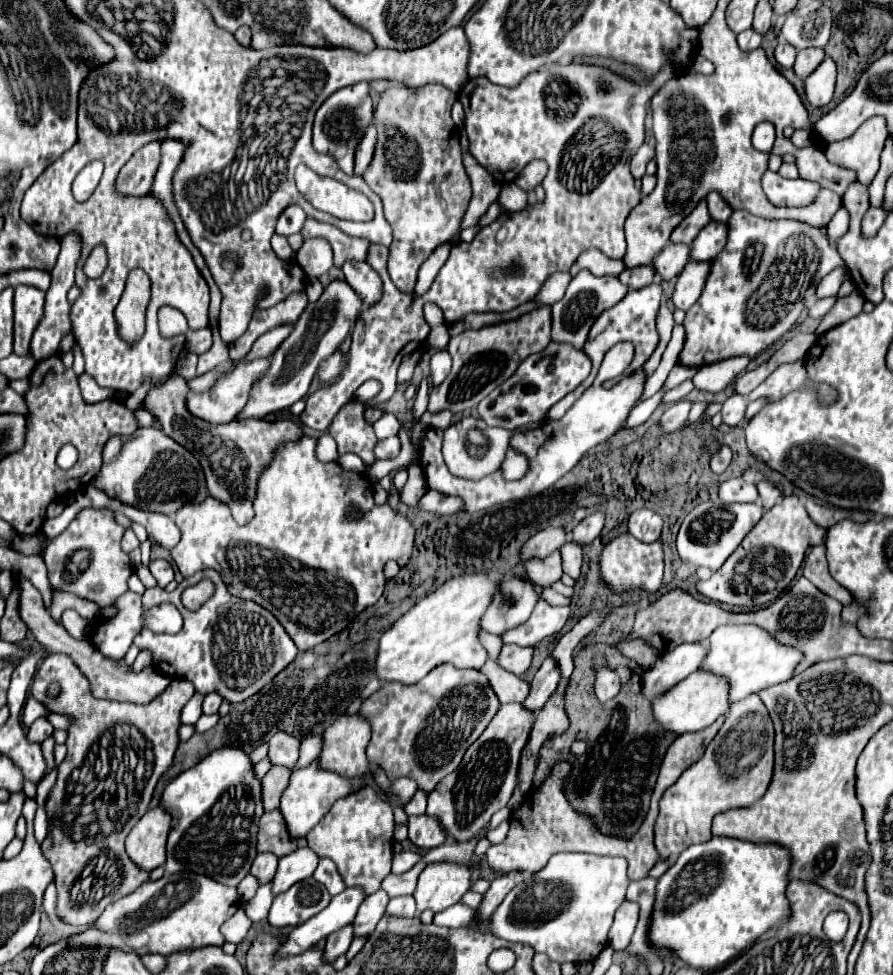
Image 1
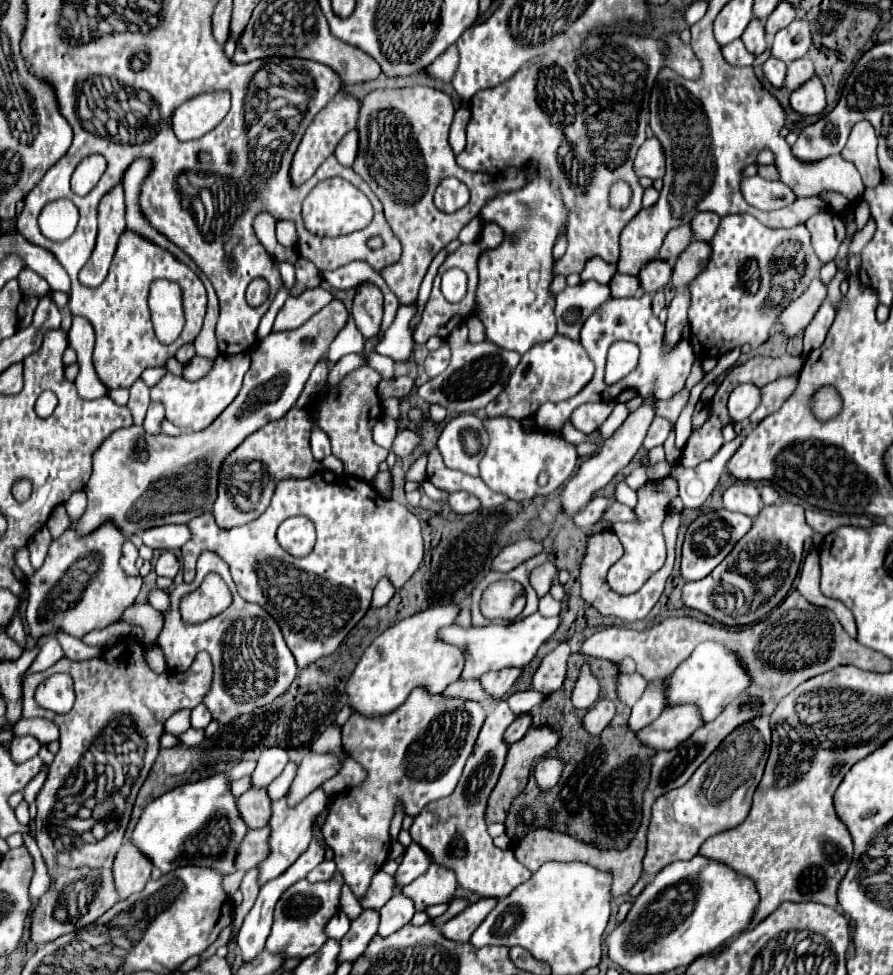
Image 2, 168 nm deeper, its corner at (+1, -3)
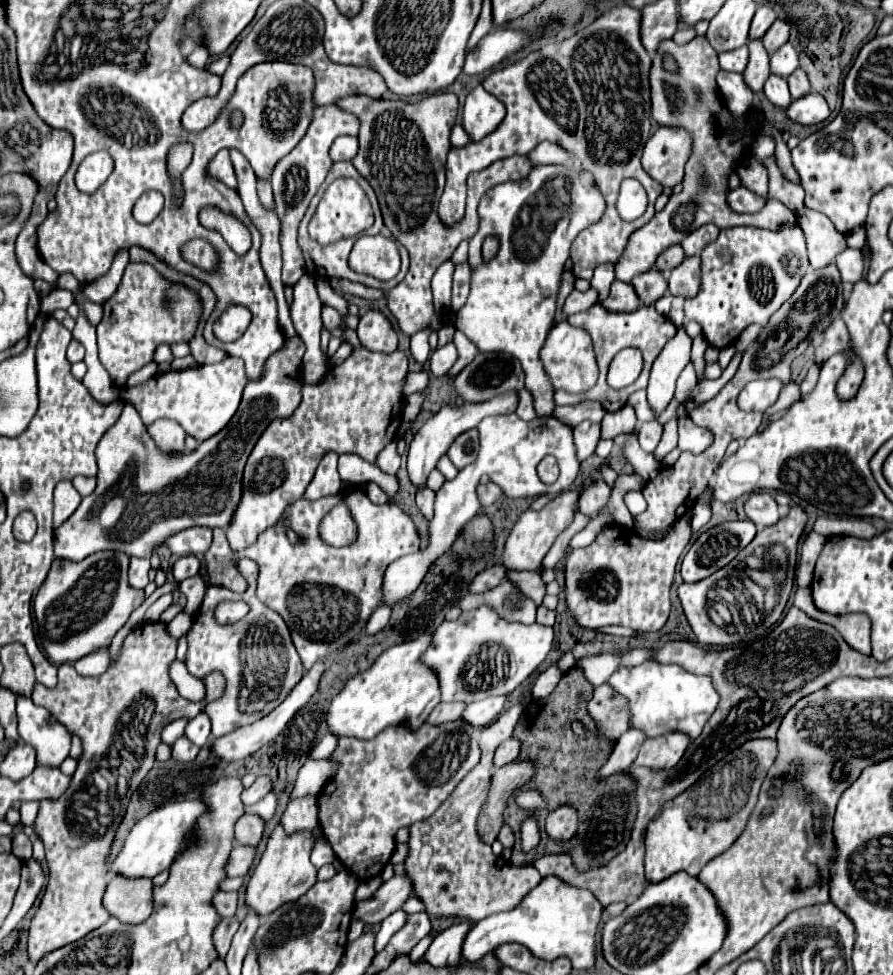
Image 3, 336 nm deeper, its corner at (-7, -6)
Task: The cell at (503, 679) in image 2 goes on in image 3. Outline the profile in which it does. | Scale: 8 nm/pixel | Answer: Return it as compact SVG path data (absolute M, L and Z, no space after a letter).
M503 694L503 696L485 698L485 700L481 700L481 702L473 702L473 704L469 704L469 706L465 708L465 712L463 712L461 718L463 718L465 722L477 726L477 728L481 728L481 726L485 726L485 724L491 724L491 722L499 716L499 712L503 710L505 700L507 700L507 696Z

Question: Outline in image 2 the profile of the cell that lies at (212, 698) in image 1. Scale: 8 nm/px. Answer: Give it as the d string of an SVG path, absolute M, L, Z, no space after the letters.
M197 705L197 707L191 711L191 727L193 727L193 729L205 729L209 723L211 723L209 709L205 709L203 705Z

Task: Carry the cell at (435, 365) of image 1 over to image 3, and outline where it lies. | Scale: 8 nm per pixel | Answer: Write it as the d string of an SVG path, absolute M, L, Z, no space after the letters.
M449 342L449 344L445 344L445 346L431 352L431 356L429 356L429 372L433 376L437 376L437 378L447 376L447 372L453 368L455 360L457 360L457 348L455 348L453 342Z

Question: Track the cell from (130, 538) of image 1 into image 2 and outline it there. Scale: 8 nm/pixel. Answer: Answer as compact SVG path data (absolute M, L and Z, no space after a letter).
M125 541L123 543L123 555L121 555L121 567L127 575L139 575L139 569L135 567L137 557L139 557L137 547L131 541Z

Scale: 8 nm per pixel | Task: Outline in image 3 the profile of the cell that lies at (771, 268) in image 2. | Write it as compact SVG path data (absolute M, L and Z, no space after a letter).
M725 228L719 238L701 252L701 290L695 298L685 300L685 320L701 324L709 346L719 350L727 348L747 326L761 324L765 328L775 310L793 296L807 270L809 258L801 228Z

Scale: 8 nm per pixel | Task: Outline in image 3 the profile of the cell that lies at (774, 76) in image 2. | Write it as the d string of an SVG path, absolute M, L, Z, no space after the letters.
M771 74L765 82L765 88L763 88L765 96L775 104L775 106L781 106L781 108L787 108L793 98L789 94L789 88L787 88L787 80L785 78L775 78L775 74Z

